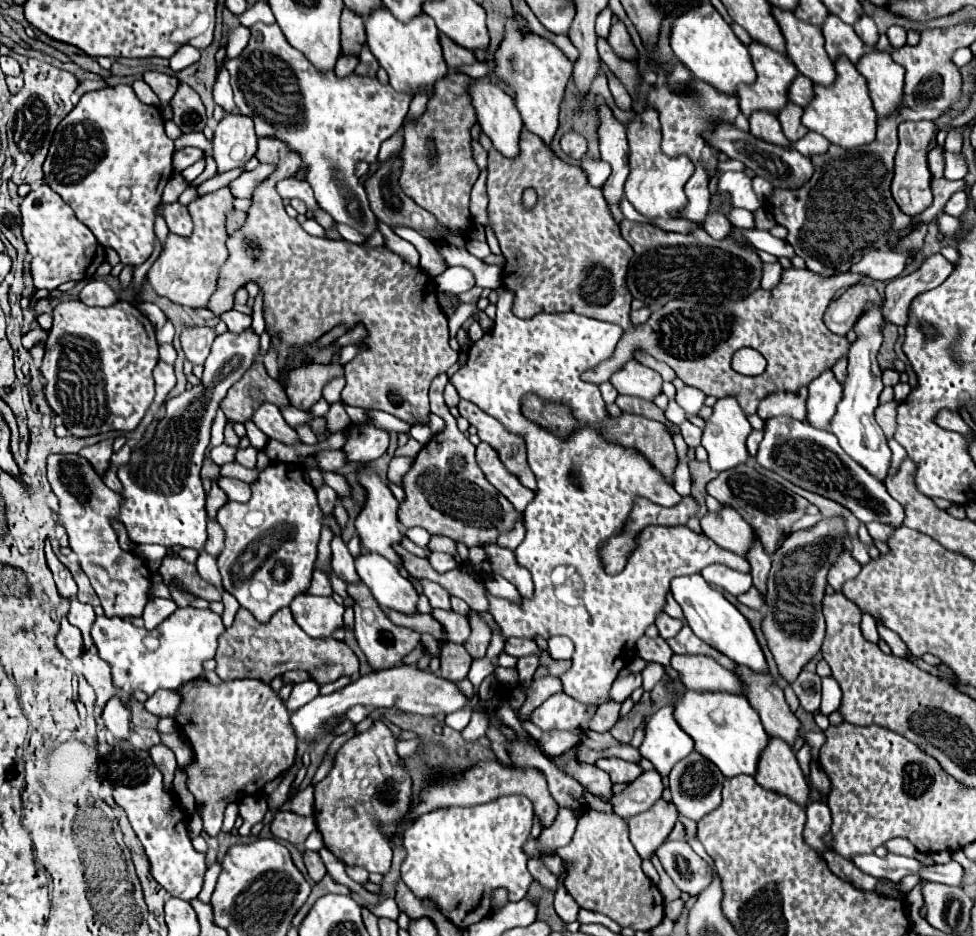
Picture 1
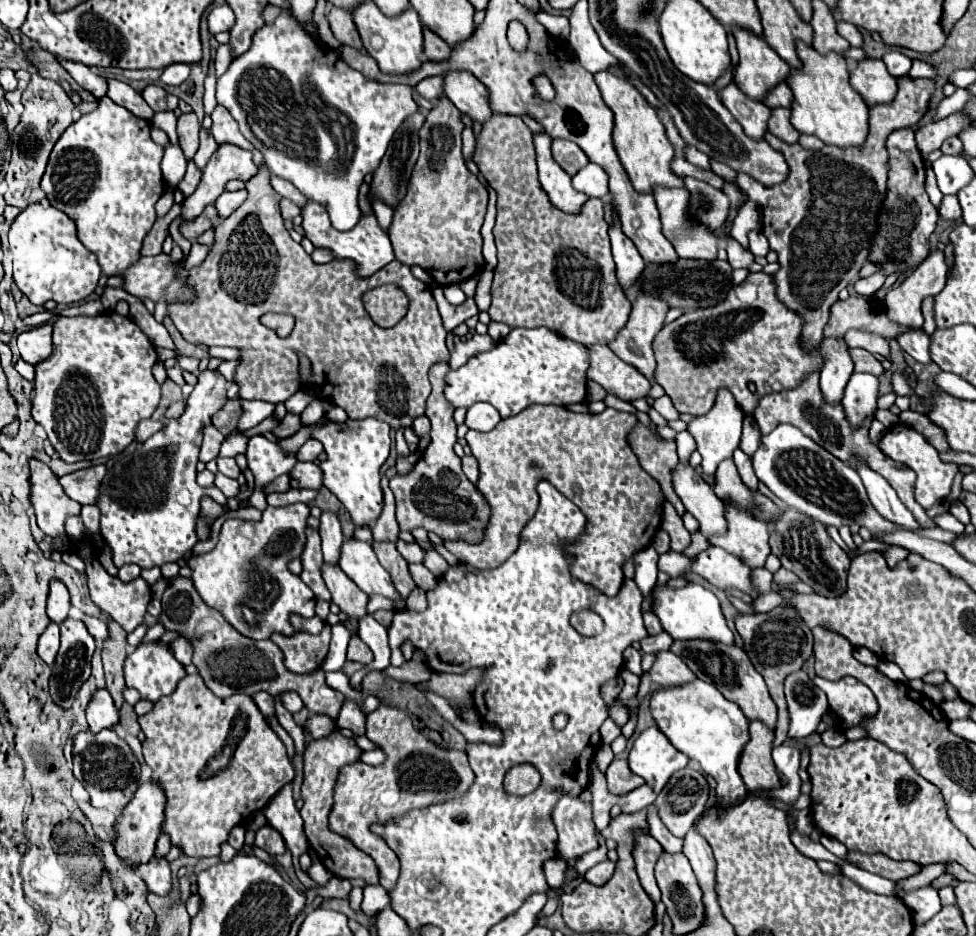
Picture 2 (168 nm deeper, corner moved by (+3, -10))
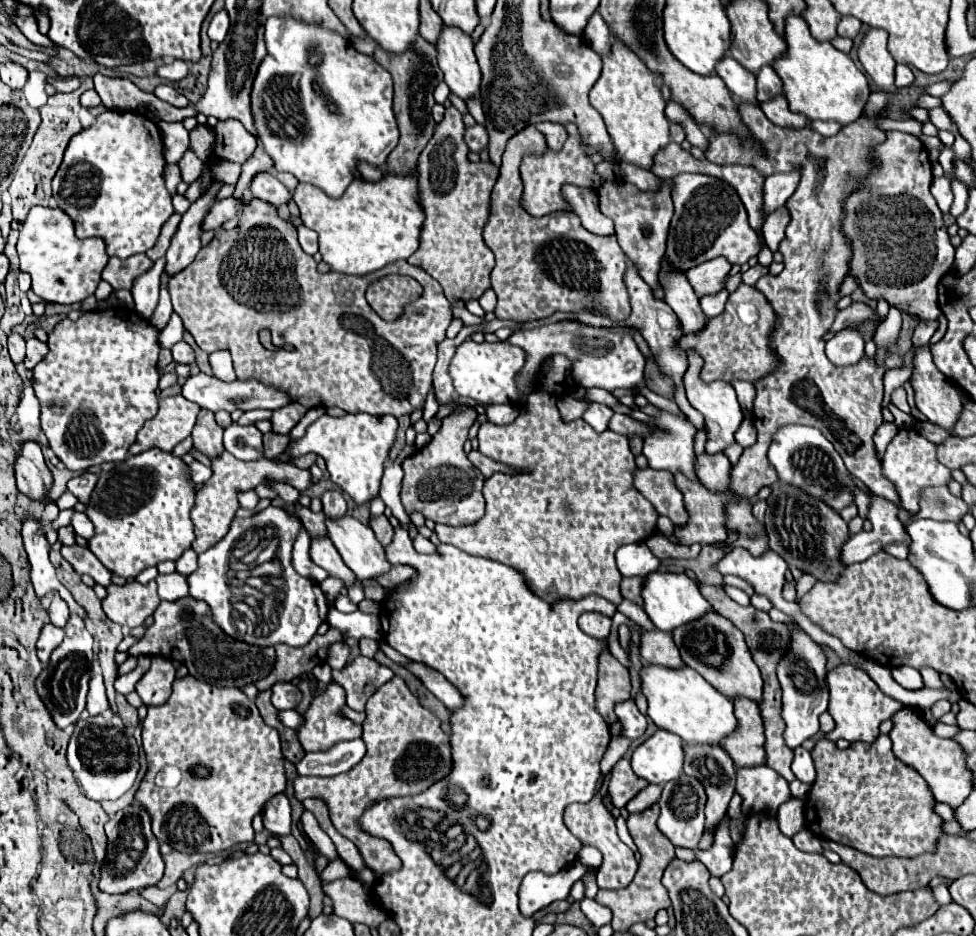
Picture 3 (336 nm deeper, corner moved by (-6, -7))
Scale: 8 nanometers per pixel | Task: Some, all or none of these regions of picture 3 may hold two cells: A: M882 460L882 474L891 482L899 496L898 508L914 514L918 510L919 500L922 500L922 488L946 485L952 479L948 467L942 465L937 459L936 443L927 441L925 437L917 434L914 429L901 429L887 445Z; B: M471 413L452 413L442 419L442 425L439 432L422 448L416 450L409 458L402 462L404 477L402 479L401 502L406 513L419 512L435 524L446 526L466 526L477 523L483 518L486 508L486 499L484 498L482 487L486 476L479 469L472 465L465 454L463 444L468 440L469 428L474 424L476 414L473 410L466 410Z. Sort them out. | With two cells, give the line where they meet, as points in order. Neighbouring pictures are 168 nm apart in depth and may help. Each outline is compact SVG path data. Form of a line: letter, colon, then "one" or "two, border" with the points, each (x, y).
A: one
B: one

